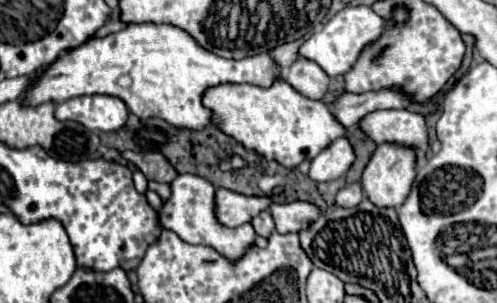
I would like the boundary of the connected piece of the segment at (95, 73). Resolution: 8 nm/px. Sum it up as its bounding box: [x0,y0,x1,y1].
[25,23,281,131]

